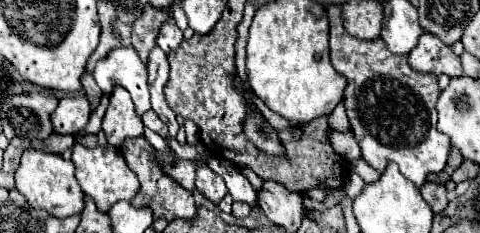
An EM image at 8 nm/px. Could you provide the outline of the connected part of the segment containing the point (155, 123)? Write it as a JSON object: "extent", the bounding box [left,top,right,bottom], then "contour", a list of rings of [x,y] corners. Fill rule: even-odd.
{"extent":[142,108,168,138],"contour":[[[150,108],[148,112],[144,112],[142,122],[144,122],[144,126],[146,126],[146,128],[154,130],[154,132],[156,132],[156,134],[160,134],[162,138],[168,138],[168,126],[158,118],[158,114],[156,114],[152,108]]]}

